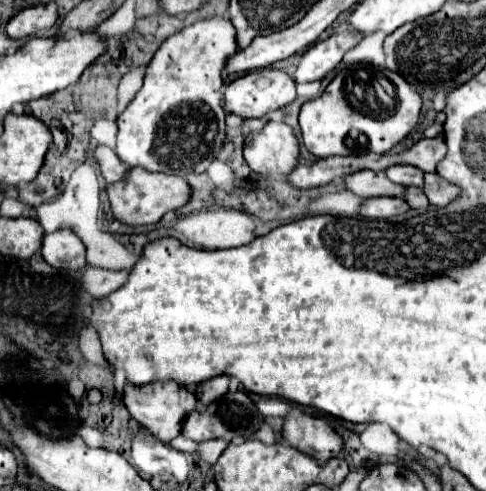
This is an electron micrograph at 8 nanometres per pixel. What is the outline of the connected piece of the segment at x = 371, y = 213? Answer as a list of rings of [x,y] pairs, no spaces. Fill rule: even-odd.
[[[373,197],[361,207],[361,215],[369,219],[391,219],[407,213],[411,207],[401,197]]]

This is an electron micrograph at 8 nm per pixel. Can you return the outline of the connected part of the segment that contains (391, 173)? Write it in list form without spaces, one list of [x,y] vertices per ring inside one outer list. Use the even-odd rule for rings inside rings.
[[[393,165],[385,169],[387,177],[395,183],[401,183],[405,187],[423,187],[423,171],[419,171],[413,165]]]

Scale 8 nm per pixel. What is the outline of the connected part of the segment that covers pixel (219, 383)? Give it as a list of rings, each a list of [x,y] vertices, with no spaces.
[[[219,375],[205,383],[199,383],[195,387],[195,397],[199,399],[201,405],[207,405],[207,403],[213,403],[215,399],[223,397],[227,391],[229,391],[229,375]]]

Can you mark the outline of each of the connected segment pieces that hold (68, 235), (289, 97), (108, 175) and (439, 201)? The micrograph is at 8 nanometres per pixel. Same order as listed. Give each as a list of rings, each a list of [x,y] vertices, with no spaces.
[[[59,229],[43,237],[43,259],[55,269],[79,271],[85,267],[83,241],[71,229]]]
[[[257,69],[257,71],[249,71],[245,75],[241,75],[239,79],[235,79],[231,85],[225,87],[223,95],[225,95],[225,103],[227,103],[227,111],[241,115],[243,119],[251,119],[251,117],[265,117],[269,111],[281,109],[285,105],[289,105],[297,93],[295,93],[295,79],[291,75],[287,75],[281,69]]]
[[[99,145],[95,149],[95,159],[97,159],[99,169],[101,169],[101,175],[105,177],[107,183],[117,183],[119,179],[125,177],[127,167],[121,163],[121,159],[115,155],[115,151],[111,151],[109,147]]]
[[[427,173],[425,175],[425,187],[423,193],[427,195],[427,199],[437,205],[437,207],[447,207],[447,203],[451,203],[453,199],[457,199],[459,195],[459,187],[455,187],[453,183],[447,183],[443,177],[439,177],[437,173]]]

